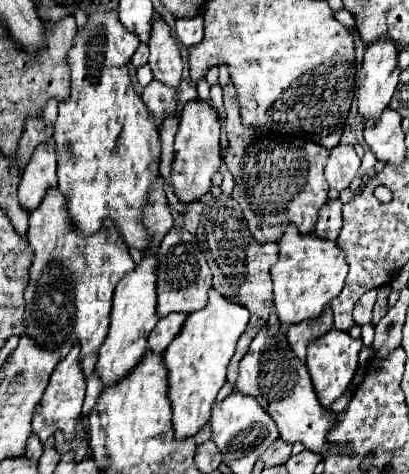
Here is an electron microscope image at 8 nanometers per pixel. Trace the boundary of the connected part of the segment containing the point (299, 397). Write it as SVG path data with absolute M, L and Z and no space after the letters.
M266 328L258 332L254 342L250 344L250 350L240 362L240 376L238 376L236 390L240 394L254 396L258 404L262 404L266 412L270 412L272 420L280 430L280 438L284 442L290 442L290 444L302 442L308 450L318 452L322 456L330 452L330 448L340 448L344 454L350 454L350 444L334 444L326 440L328 432L338 422L336 418L338 414L330 412L330 408L322 408L310 384L310 376L304 362L300 362L294 356L284 334L280 338L270 338L266 334Z

